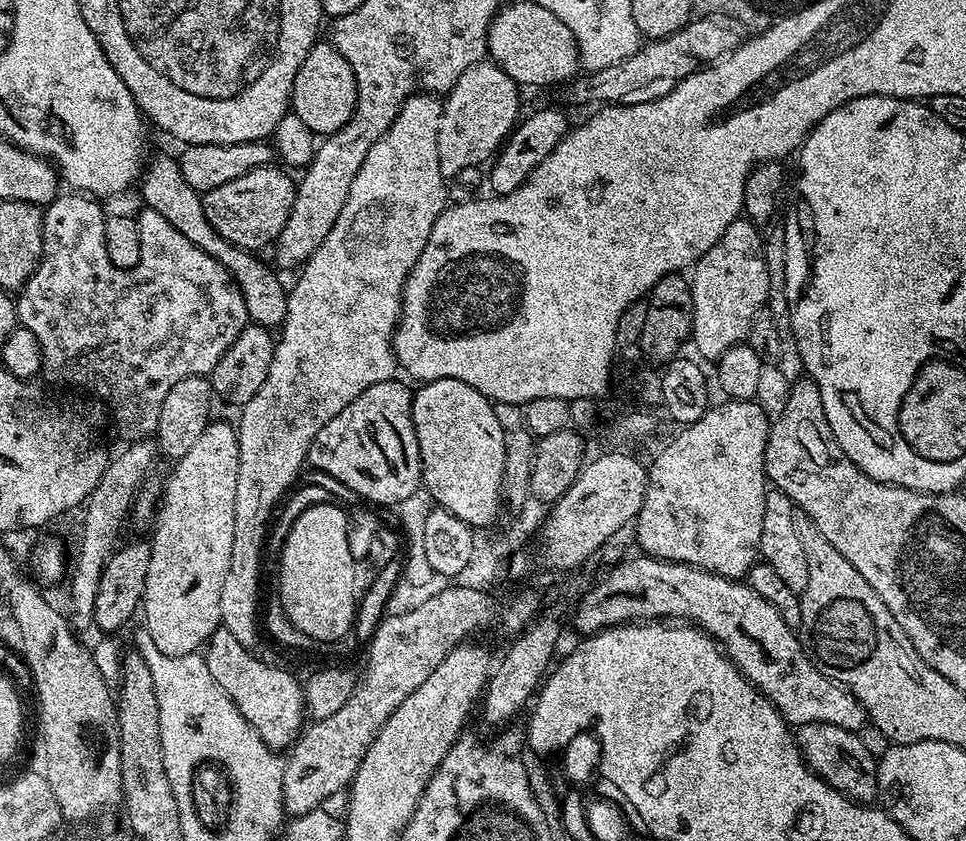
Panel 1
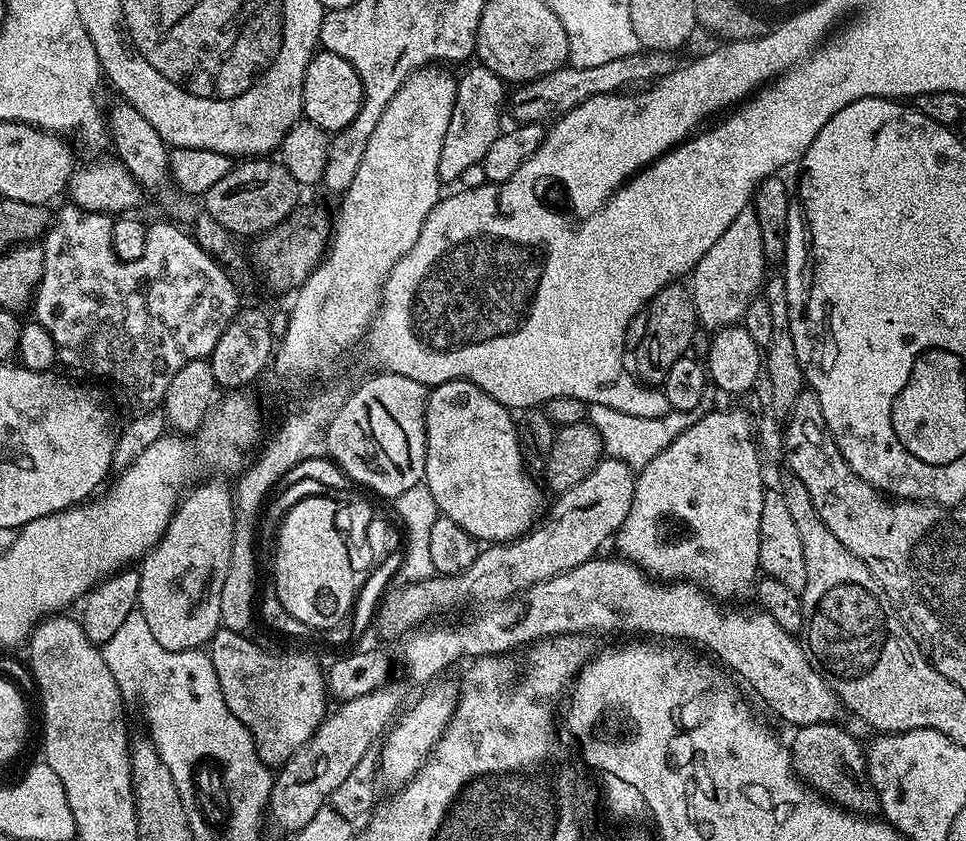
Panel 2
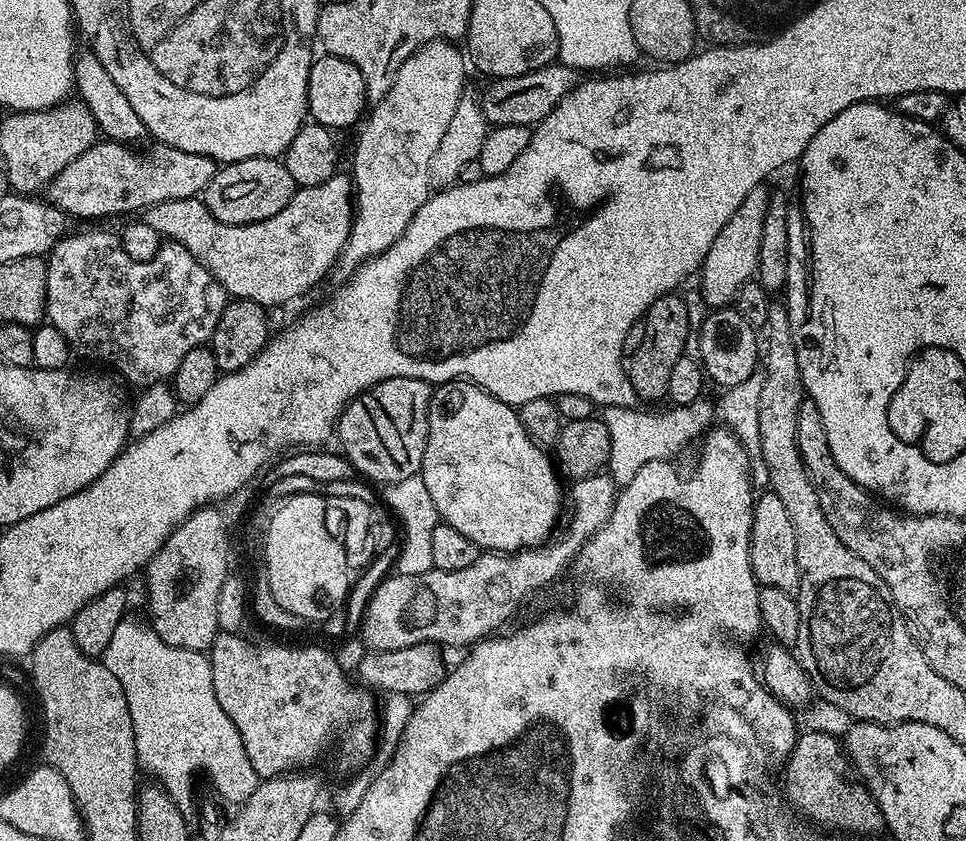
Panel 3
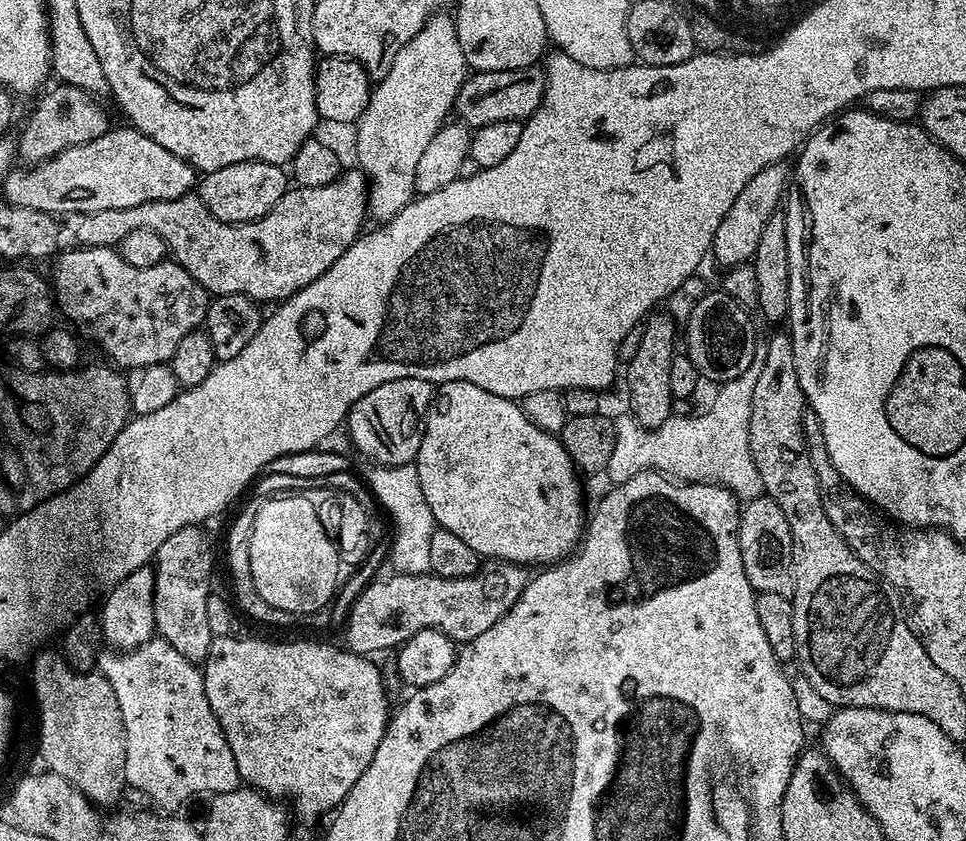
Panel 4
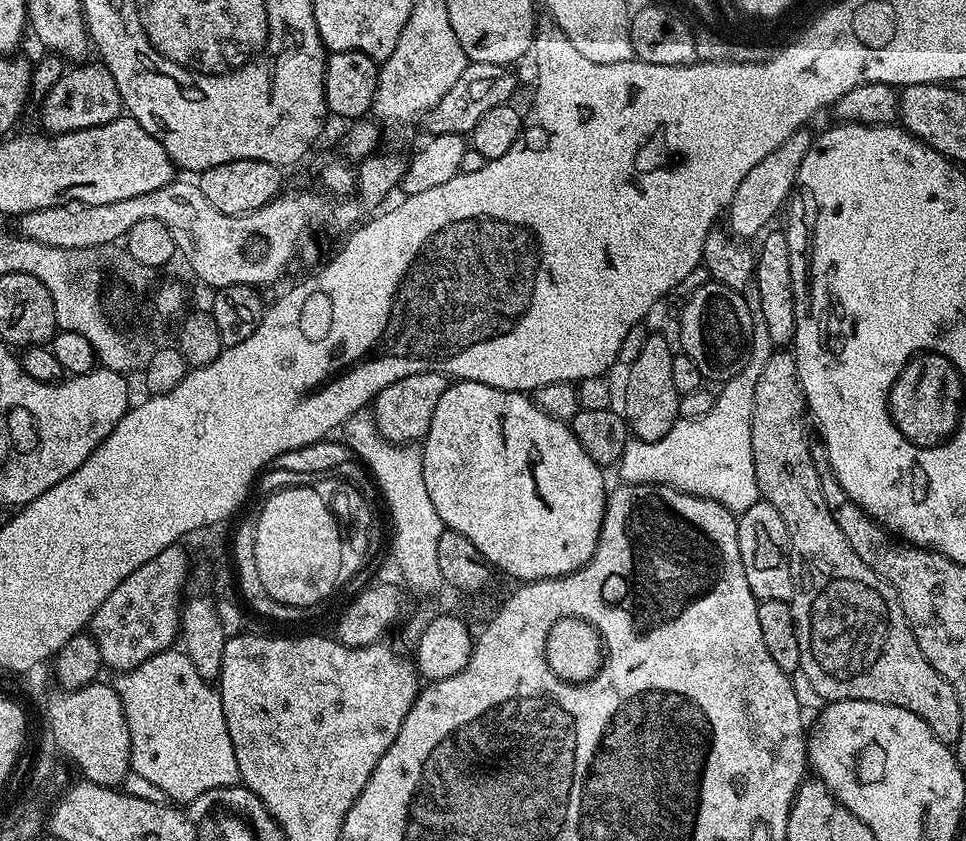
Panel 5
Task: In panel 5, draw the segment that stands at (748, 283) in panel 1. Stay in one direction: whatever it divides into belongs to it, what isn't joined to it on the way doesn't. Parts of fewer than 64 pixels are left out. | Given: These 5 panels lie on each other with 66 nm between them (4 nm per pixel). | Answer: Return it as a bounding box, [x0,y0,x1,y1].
[726,130,813,238]

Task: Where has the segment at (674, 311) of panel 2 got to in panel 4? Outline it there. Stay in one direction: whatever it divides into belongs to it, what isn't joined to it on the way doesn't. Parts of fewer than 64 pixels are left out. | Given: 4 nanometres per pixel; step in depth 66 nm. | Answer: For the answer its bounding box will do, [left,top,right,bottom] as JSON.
[627,310,678,428]

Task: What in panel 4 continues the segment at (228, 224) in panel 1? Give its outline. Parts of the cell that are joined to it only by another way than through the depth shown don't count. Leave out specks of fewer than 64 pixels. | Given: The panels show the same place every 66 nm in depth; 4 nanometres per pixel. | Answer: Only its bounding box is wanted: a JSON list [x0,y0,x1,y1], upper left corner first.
[198,160,289,224]

